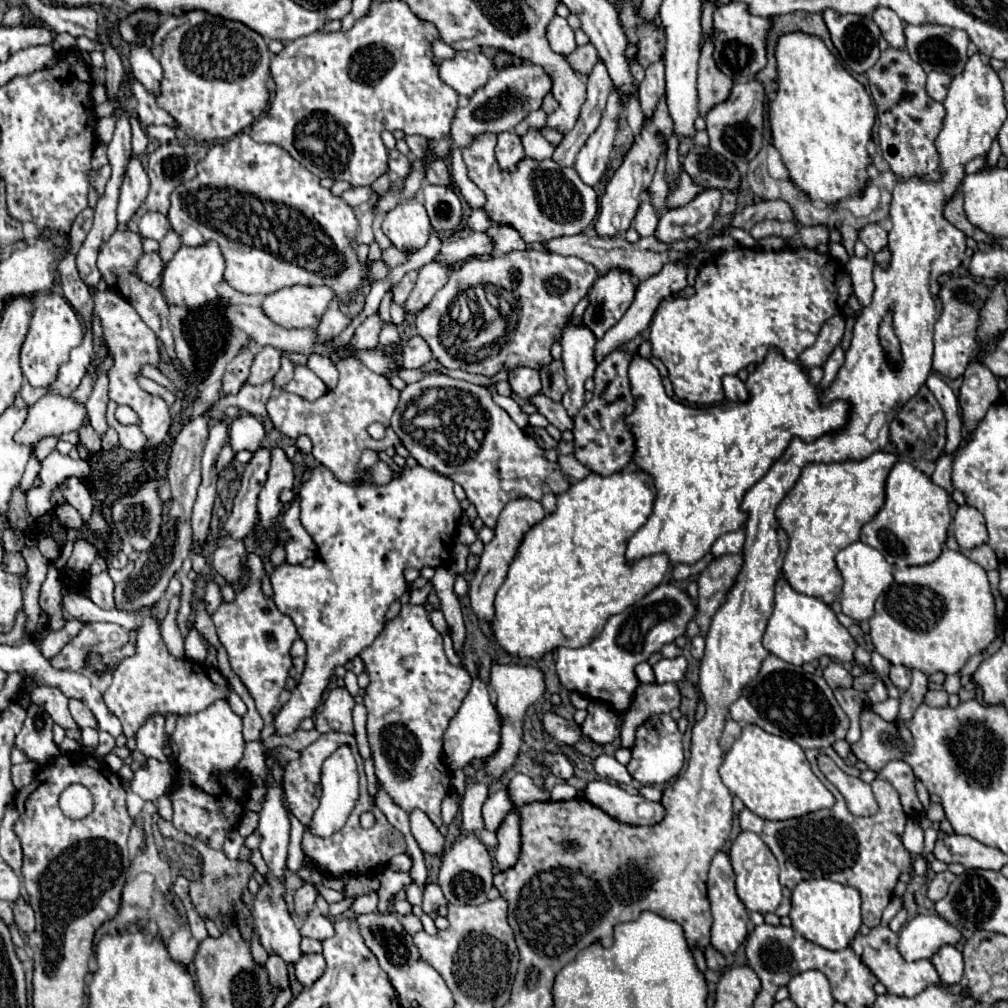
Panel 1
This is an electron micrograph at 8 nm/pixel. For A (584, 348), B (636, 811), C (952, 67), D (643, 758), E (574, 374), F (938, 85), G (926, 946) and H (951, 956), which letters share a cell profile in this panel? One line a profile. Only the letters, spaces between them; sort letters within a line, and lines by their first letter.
A E
B
C
D
F
G
H

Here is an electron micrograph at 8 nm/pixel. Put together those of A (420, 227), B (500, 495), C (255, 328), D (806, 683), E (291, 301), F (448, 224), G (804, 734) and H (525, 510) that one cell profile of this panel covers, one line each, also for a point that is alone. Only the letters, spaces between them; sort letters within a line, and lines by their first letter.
A
B
C
D G
E
F
H

